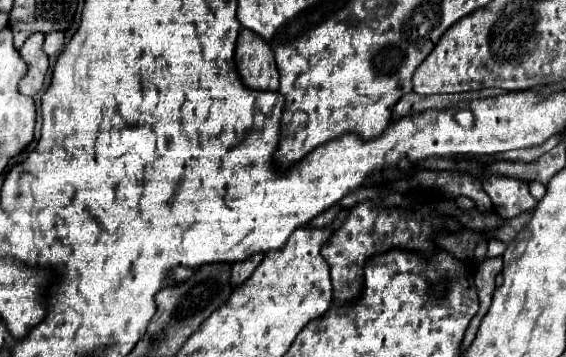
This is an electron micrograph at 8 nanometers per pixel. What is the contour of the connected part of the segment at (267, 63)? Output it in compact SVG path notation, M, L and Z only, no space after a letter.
M242 30L236 44L236 68L240 80L252 90L278 90L278 68L270 46L258 34Z

